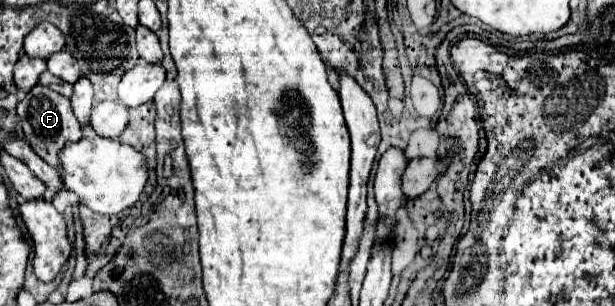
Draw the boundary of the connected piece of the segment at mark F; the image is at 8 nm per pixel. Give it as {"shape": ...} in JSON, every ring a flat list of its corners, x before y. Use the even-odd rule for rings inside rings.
{"shape":[[37,84,37,86,35,86,31,92,27,92,25,98,19,102,17,114,19,114,21,126,23,126,25,138,27,138,29,146,35,150,35,154,41,156,41,158,43,158,47,164,51,164,53,168,61,170,61,162,59,162,59,156,57,156,59,150,61,150,67,142,77,142,77,140,83,138,81,126,79,126,77,118,75,118,75,114,73,114,71,102,69,102,65,96,61,96,61,94,53,92,53,90,49,90,49,88,45,88,45,86]]}

